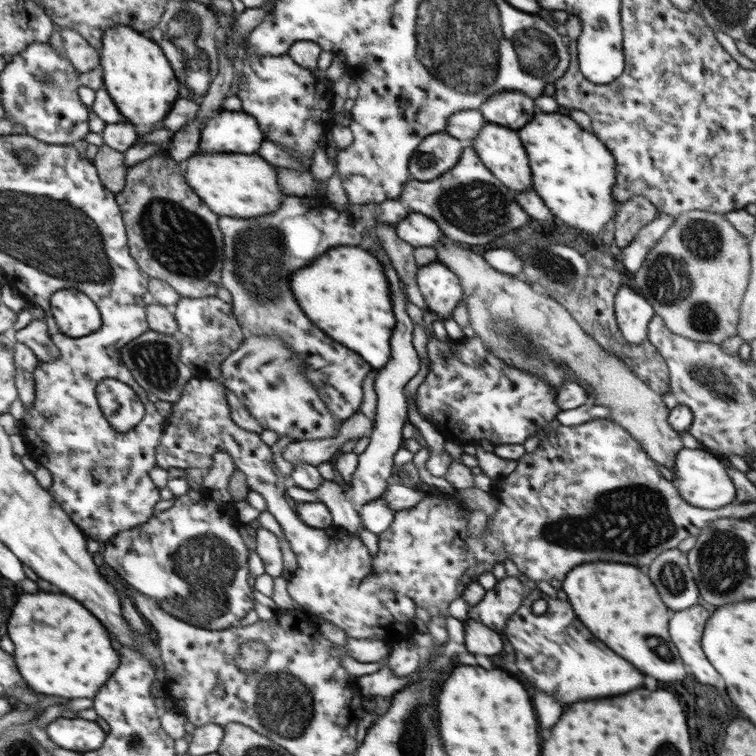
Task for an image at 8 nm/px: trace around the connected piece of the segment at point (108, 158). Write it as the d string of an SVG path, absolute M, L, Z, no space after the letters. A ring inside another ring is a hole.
M105 143L99 147L94 163L103 176L103 181L115 193L120 194L126 188L126 153Z

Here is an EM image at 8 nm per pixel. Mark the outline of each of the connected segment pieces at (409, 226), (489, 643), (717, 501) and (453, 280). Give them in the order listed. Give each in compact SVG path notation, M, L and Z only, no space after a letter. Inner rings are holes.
M412 210L406 219L395 224L395 229L397 235L414 248L432 246L436 250L443 235L441 228L430 217Z
M462 620L465 628L465 646L470 654L494 656L502 652L501 632L484 626L477 620Z
M683 447L677 455L674 469L674 484L688 504L705 509L717 509L736 499L737 488L734 488L736 485L729 476L727 461L709 450Z
M431 262L417 270L416 282L424 297L426 307L442 321L452 318L454 308L462 300L460 277L447 265Z

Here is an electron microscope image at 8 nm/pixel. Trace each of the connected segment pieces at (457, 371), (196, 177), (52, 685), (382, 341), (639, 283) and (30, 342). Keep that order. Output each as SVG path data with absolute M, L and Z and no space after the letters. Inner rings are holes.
M434 336L428 340L427 351L430 372L418 386L416 395L413 397L406 392L406 396L408 400L415 400L420 413L440 430L445 441L475 444L487 440L494 446L510 445L510 442L512 445L522 445L522 442L526 442L526 438L530 438L532 434L536 435L538 420L542 429L546 422L556 418L556 412L560 412L556 389L533 373L510 367L494 356L480 337L458 340L447 338L444 342Z
M199 152L185 160L185 180L189 187L220 216L254 218L258 214L277 211L282 200L291 196L282 194L275 167L257 153Z
M26 594L14 608L14 614L7 626L9 638L18 646L18 666L26 680L42 694L64 696L64 698L96 698L102 686L116 674L120 668L120 654L112 642L108 628L94 616L82 602L64 594Z
M354 245L332 247L326 256L322 256L322 260L316 260L310 264L310 268L302 268L302 272L294 276L294 292L298 292L302 308L310 312L310 320L314 320L314 324L318 324L318 328L322 328L332 340L344 344L348 349L354 348L354 352L363 356L375 370L382 369L391 360L390 340L396 327L396 316L393 313L390 280L381 262L372 253Z
M690 211L674 218L670 228L648 251L644 262L634 274L634 282L636 291L646 296L646 301L650 300L654 308L658 308L660 318L671 332L695 342L721 345L738 334L740 304L743 302L750 273L748 240L737 231L736 226L720 213Z
M35 319L30 326L17 332L17 342L22 342L34 350L41 363L59 359L62 351L54 342L47 319Z

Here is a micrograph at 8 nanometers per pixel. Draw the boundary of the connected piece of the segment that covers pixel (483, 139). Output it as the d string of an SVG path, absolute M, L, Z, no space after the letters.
M487 122L480 129L479 135L469 143L478 152L478 156L493 171L493 175L514 192L533 190L533 171L530 166L529 154L526 154L517 131L500 124Z

